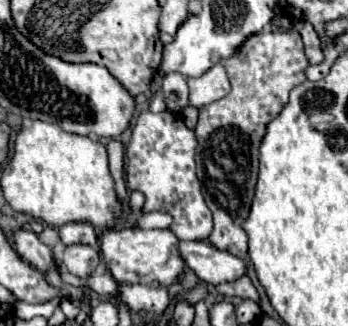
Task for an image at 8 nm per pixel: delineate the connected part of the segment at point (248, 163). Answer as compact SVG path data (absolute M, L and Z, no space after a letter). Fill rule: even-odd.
M296 30L254 34L240 46L238 54L224 62L232 86L230 94L200 108L194 128L198 140L196 168L198 180L204 184L202 194L206 206L214 216L210 242L218 250L226 250L238 258L246 258L248 254L248 236L242 222L250 212L258 180L258 146L262 144L268 122L274 120L288 102L290 90L306 80L304 70L308 64L302 38ZM228 180L234 186L228 186Z

